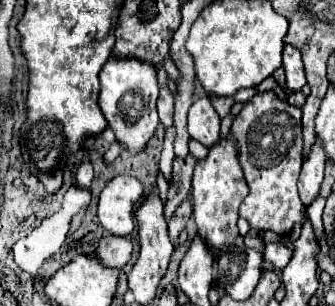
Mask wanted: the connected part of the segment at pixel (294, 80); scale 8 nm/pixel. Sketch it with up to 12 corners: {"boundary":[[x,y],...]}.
{"boundary":[[285,45],[285,91],[301,91],[307,83],[301,55]]}

